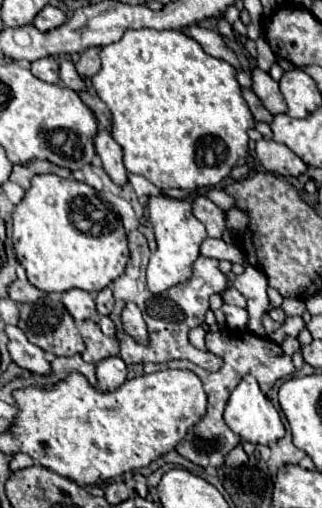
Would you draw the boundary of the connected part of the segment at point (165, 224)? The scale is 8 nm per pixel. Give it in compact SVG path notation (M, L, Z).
M155 196L147 204L149 222L153 224L157 250L151 254L147 266L147 288L153 294L161 294L171 286L185 282L193 274L193 262L199 258L199 246L207 238L205 226L193 216L191 204L187 200L175 200L169 196Z

